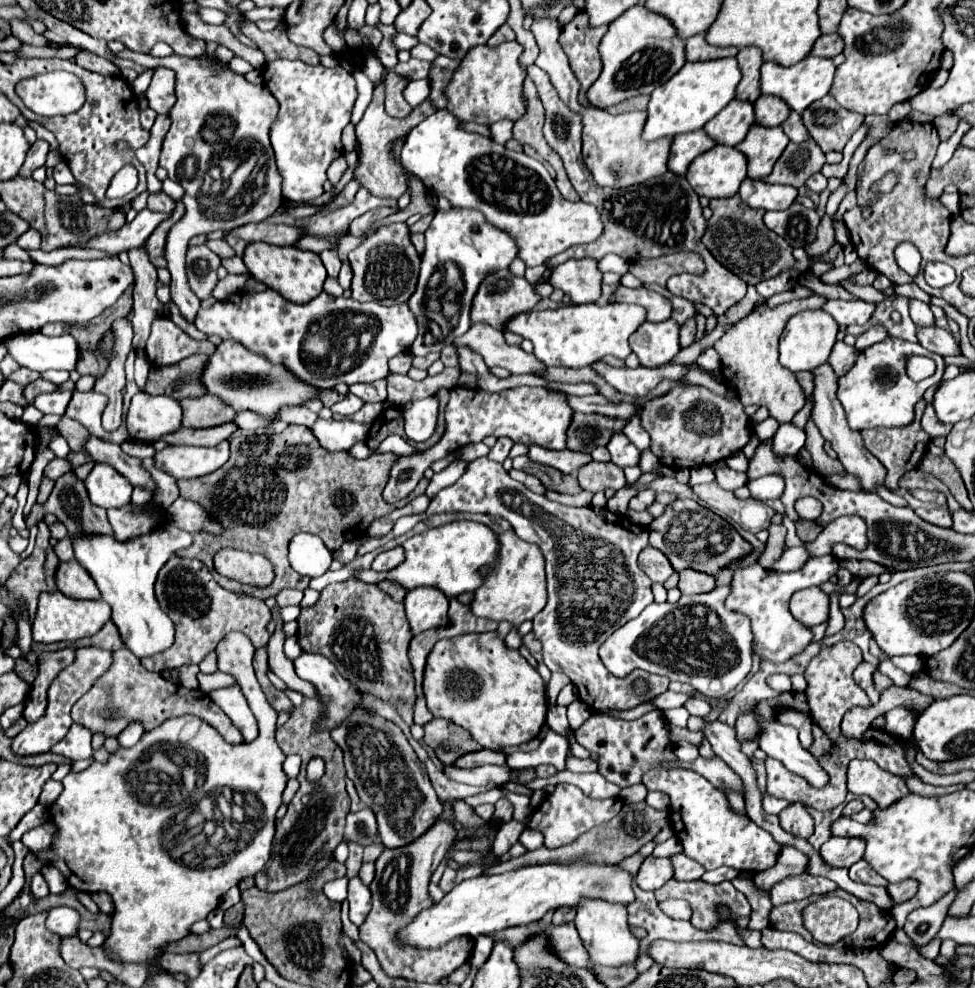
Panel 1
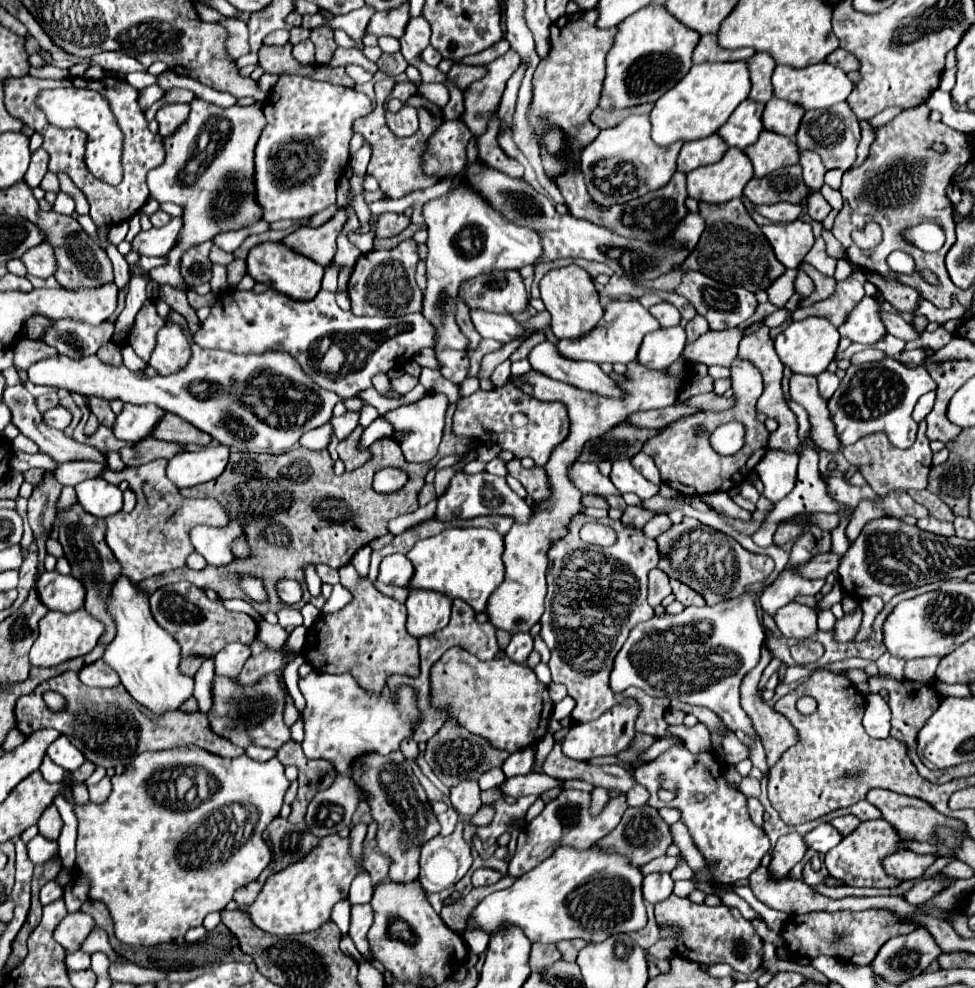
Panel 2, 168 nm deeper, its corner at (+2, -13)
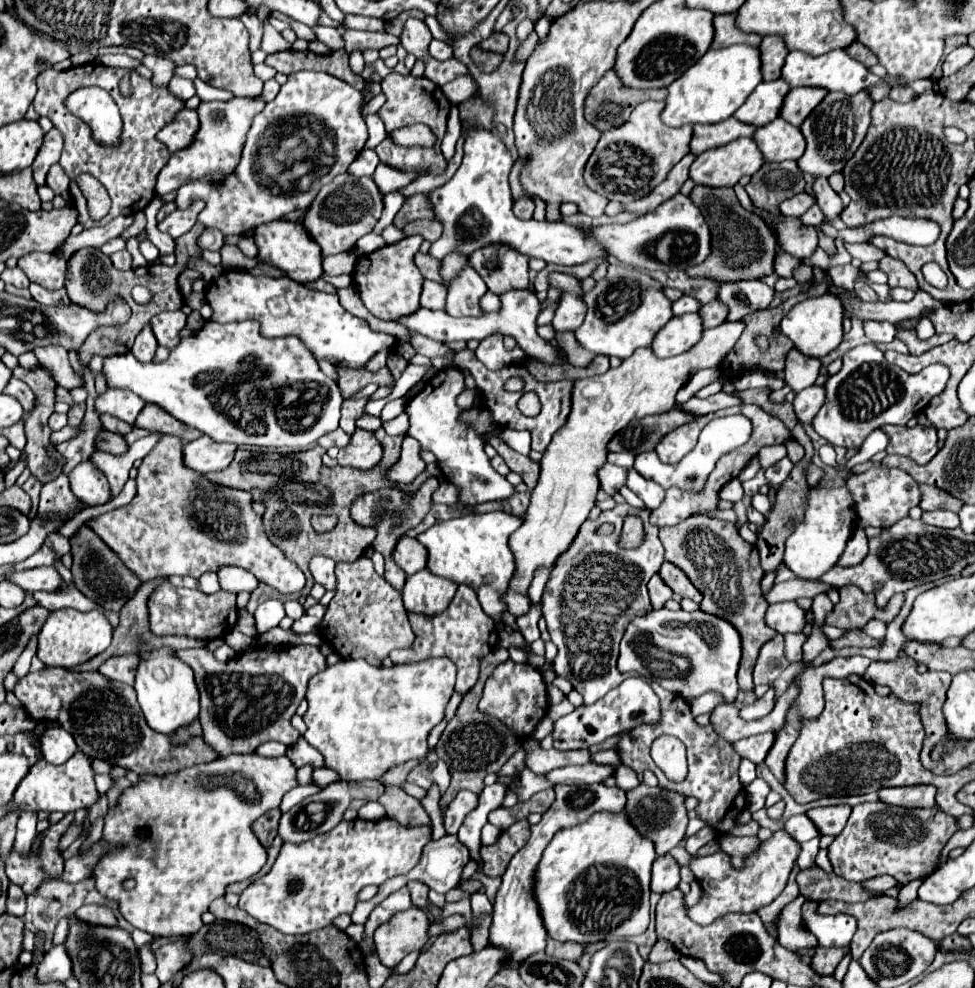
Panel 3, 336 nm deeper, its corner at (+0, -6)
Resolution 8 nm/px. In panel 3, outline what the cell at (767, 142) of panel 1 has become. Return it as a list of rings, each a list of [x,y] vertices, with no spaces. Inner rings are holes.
[[[781,116],[757,128],[757,132],[753,134],[753,140],[757,142],[767,162],[799,160],[805,152],[805,138],[801,130],[785,122]]]

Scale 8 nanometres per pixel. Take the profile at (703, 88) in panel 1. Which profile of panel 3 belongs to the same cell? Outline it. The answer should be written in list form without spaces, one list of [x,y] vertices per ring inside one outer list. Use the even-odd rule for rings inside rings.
[[[733,44],[721,50],[709,50],[699,62],[695,62],[681,78],[669,86],[667,106],[663,120],[669,126],[683,124],[715,124],[733,116],[733,112],[747,100],[755,86],[763,80],[761,74],[761,50],[747,44]]]

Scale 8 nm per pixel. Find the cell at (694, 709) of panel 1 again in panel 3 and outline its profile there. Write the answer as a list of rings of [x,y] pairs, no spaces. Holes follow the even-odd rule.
[[[767,732],[767,734],[757,734],[757,736],[749,736],[749,738],[737,740],[737,742],[735,742],[735,750],[737,750],[743,758],[751,760],[753,764],[761,764],[761,762],[765,760],[769,748],[773,746],[773,742],[775,742],[775,736],[773,736],[771,732]]]

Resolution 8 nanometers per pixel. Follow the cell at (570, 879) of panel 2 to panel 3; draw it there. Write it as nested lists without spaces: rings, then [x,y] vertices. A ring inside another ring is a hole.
[[[601,810],[591,814],[583,824],[557,832],[545,848],[535,876],[535,894],[549,936],[559,942],[591,944],[605,940],[607,936],[629,938],[643,934],[649,926],[649,880],[655,858],[653,842],[637,832],[625,810]]]

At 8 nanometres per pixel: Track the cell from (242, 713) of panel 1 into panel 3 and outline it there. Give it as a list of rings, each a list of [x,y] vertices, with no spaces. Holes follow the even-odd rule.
[[[265,742],[265,744],[261,744],[257,748],[257,754],[259,756],[267,756],[267,758],[271,758],[271,756],[285,756],[285,752],[287,752],[287,746],[281,744],[281,742]]]

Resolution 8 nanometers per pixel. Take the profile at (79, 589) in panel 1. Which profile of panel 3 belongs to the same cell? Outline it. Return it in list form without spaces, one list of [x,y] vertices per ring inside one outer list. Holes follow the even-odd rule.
[[[31,568],[31,570],[11,570],[3,576],[3,580],[17,584],[19,588],[23,588],[25,592],[37,592],[37,590],[47,590],[53,592],[57,588],[61,588],[63,578],[59,576],[59,572],[55,568]]]

